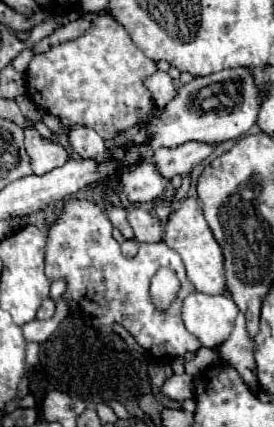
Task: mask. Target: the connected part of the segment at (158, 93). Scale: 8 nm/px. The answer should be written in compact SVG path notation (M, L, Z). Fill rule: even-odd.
M168 72L152 74L150 78L144 80L144 86L150 90L156 106L164 106L164 104L168 104L176 96L176 88L174 88L172 78L168 76Z

